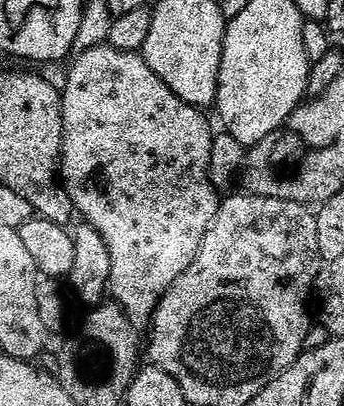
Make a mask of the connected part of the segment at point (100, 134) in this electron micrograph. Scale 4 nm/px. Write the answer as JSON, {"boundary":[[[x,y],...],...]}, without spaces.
{"boundary":[[[104,42],[80,50],[71,61],[71,68],[67,71],[67,84],[62,84],[59,97],[59,112],[63,118],[63,136],[59,150],[61,187],[71,199],[72,208],[78,214],[80,211],[86,223],[93,225],[93,229],[97,229],[101,241],[105,241],[105,245],[109,249],[110,298],[118,303],[132,327],[143,329],[150,324],[151,314],[155,311],[159,299],[169,289],[169,285],[173,285],[173,281],[177,281],[177,277],[181,277],[181,273],[185,273],[185,269],[189,269],[209,225],[215,220],[221,199],[220,196],[215,196],[217,188],[211,183],[209,171],[213,128],[211,129],[207,124],[207,119],[203,116],[206,114],[200,108],[181,101],[181,97],[177,97],[177,93],[173,93],[173,89],[169,89],[169,85],[165,85],[165,81],[161,81],[161,77],[157,77],[157,73],[153,73],[153,69],[149,69],[149,65],[144,61],[139,51],[126,51]]]}

